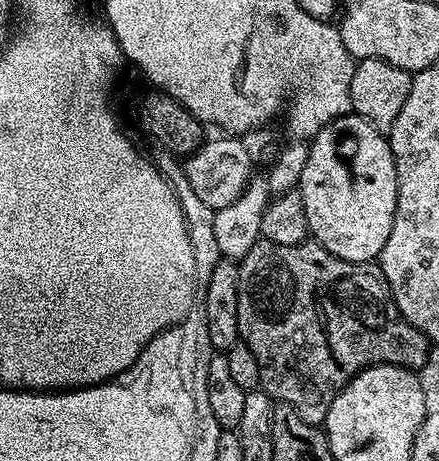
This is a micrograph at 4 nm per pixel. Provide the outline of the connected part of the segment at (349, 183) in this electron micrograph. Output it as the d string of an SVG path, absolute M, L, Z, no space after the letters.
M355 114L331 120L308 144L306 170L302 170L298 191L306 206L308 231L315 243L330 250L330 254L355 264L375 261L382 246L386 246L386 238L390 238L398 194L394 154L387 135Z

